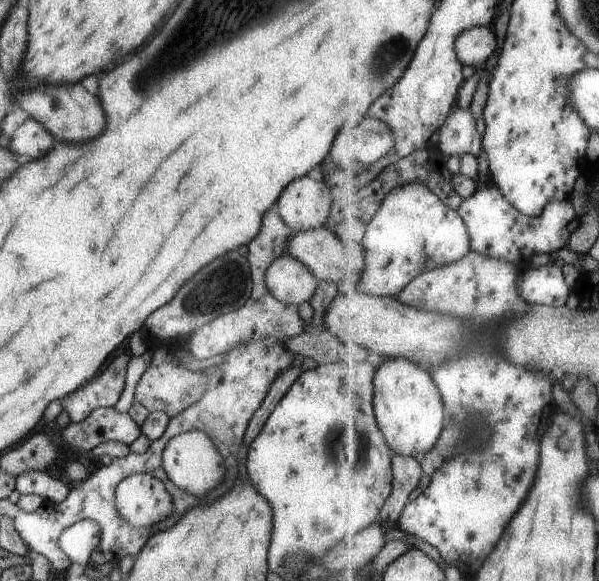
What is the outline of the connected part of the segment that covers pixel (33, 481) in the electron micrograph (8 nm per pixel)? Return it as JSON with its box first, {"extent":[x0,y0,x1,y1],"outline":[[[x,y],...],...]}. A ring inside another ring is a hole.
{"extent":[16,471,70,503],"outline":[[[30,471],[16,477],[16,489],[20,495],[37,494],[40,495],[45,502],[50,503],[62,502],[70,489],[67,483],[63,483],[61,479],[51,477],[46,472]]]}

